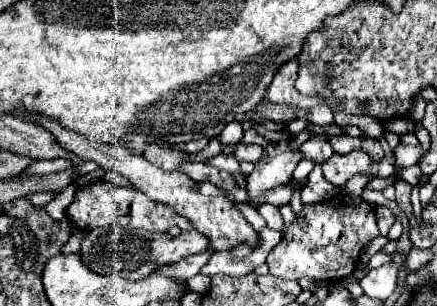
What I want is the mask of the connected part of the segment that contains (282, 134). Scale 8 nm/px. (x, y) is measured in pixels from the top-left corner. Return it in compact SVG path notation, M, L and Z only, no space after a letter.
M266 127L256 129L266 139L276 141L274 147L264 147L264 157L256 163L254 171L248 175L248 197L258 199L266 191L278 185L286 185L292 179L292 171L302 159L300 153L292 153L288 149L290 131L268 131Z

